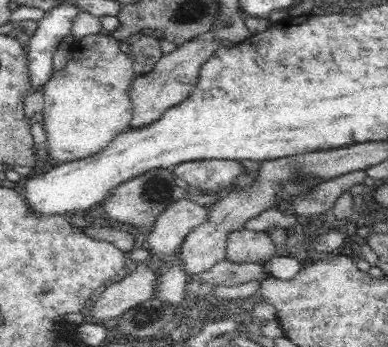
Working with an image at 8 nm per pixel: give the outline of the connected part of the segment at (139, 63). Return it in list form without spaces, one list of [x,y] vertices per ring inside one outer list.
[[[142,33],[134,34],[119,43],[120,49],[133,61],[133,69],[139,76],[145,76],[154,69],[157,61],[162,57],[158,39],[146,37]]]

